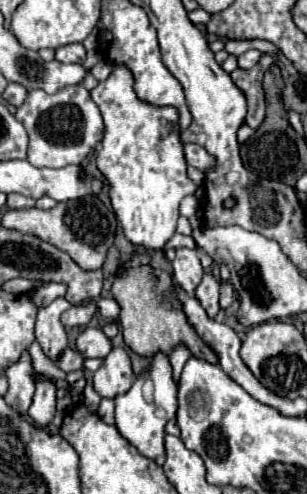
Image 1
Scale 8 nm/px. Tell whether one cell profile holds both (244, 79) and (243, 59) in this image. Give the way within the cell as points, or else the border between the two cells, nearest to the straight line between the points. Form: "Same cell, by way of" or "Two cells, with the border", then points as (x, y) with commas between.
Two cells, with the border (237, 68), (242, 70), (254, 68), (260, 61), (263, 53)

